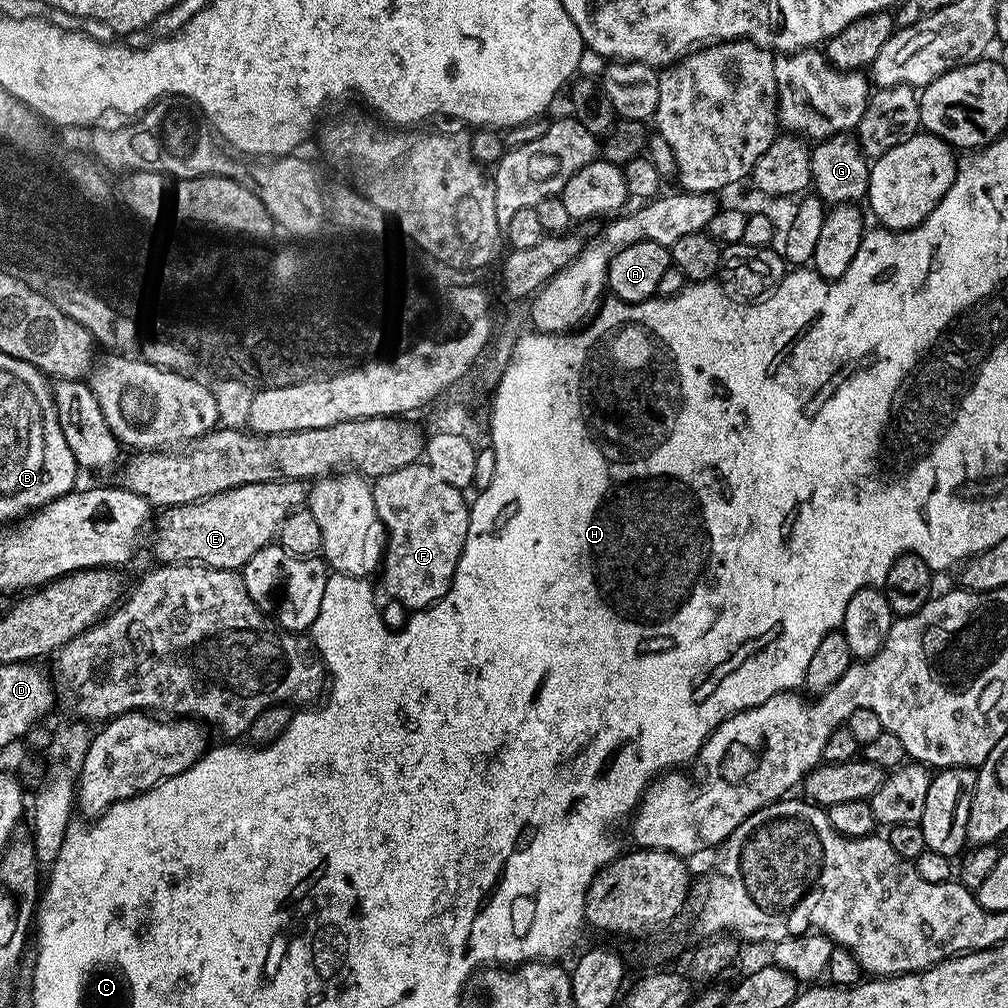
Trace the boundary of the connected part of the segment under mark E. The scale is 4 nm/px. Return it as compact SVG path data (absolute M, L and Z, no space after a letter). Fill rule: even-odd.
M268 480L264 484L247 484L246 486L238 486L230 489L229 492L219 492L213 496L207 496L204 500L198 500L194 504L180 504L177 508L163 509L155 517L154 529L156 528L156 541L152 544L152 552L157 556L160 564L204 564L208 568L230 568L233 570L243 569L246 562L250 562L250 558L254 558L254 554L258 554L258 550L267 548L269 544L277 539L280 524L286 517L296 509L305 507L308 499L309 489L303 480Z

